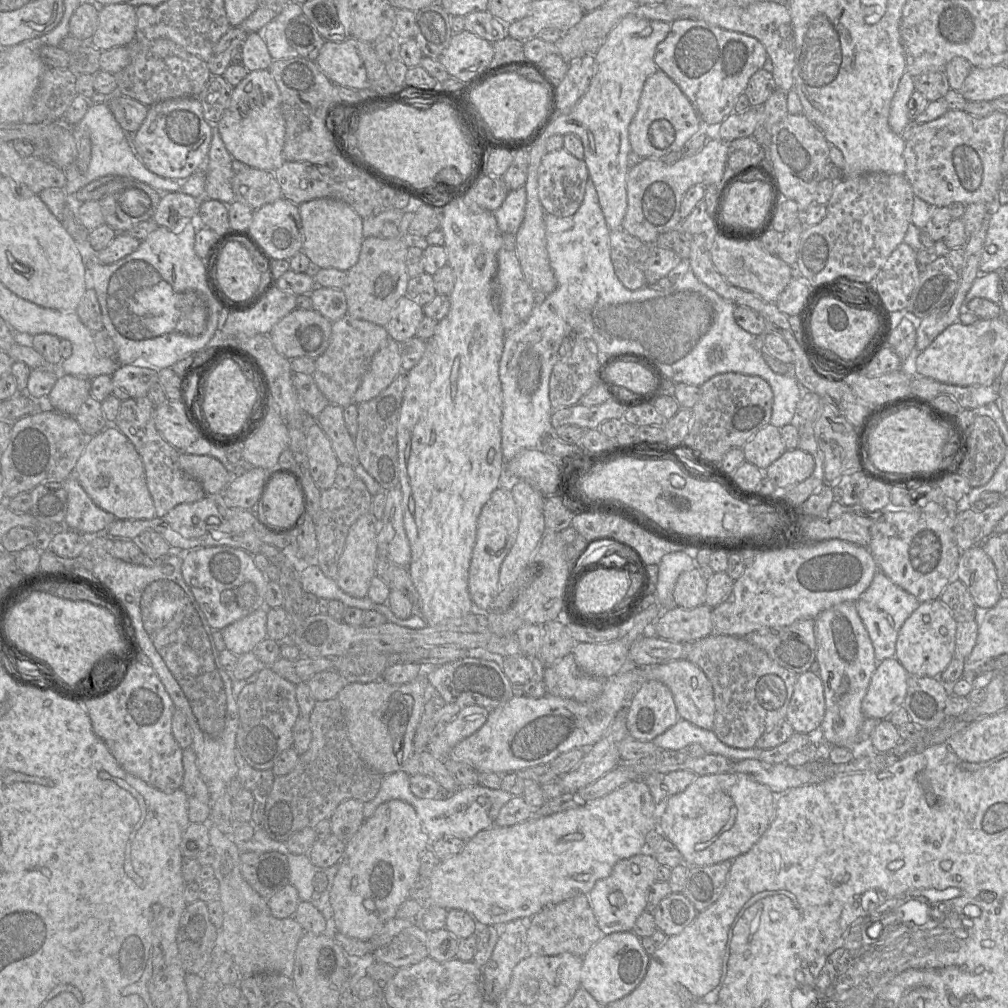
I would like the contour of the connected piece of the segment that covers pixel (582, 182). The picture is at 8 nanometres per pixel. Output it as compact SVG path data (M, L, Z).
M564 148L547 153L538 170L538 196L546 213L557 217L574 215L584 199L588 179L589 172L583 159L577 159Z

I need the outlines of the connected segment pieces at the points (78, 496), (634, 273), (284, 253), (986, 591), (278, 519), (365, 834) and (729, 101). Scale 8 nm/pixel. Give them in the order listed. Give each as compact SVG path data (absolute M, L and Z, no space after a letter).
M67 477L64 487L67 512L62 526L83 535L105 534L105 529L116 517L97 506L74 477Z
M623 229L610 232L610 255L614 271L629 290L647 285L644 264L649 257L650 245L630 235Z
M285 197L265 204L254 211L250 226L245 231L271 261L274 259L289 260L301 251L303 244L299 205L289 201Z
M982 544L962 551L956 577L966 585L981 613L1002 598L995 565Z
M279 474L270 482L263 497L260 512L264 522L285 529L292 524L301 509L301 496L294 479Z
M394 799L379 805L346 843L340 868L334 877L330 903L338 932L354 939L368 941L385 923L395 918L400 905L409 899L410 889L419 878L420 858L429 847L429 837L423 831L421 821L411 804Z
M680 18L671 23L671 31L658 44L654 61L688 97L703 125L721 124L734 112L738 97L744 93L752 75L763 69L768 58L764 45L755 37L708 24L703 20Z

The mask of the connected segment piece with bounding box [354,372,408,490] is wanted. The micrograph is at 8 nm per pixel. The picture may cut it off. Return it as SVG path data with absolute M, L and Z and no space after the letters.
M401 372L378 396L358 404L358 430L354 441L359 462L384 490L399 487L397 425L407 384L407 372Z

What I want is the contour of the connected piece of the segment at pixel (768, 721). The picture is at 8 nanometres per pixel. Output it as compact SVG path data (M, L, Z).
M710 634L686 645L685 658L696 664L710 680L714 691L713 732L728 746L752 748L757 740L786 719L799 674L773 661L765 651L743 637Z

